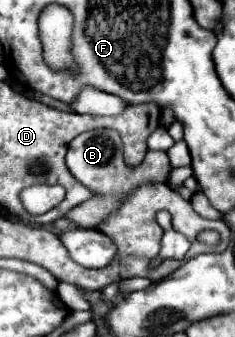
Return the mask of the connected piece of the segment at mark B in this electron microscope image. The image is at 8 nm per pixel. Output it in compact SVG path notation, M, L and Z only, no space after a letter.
M95 129L75 137L69 143L67 167L73 173L73 177L81 181L85 187L89 187L93 193L93 211L69 211L65 215L67 219L75 219L83 229L97 229L103 223L103 219L109 217L131 191L145 183L165 183L171 173L169 157L163 151L149 151L141 165L127 167L123 161L121 137L113 129Z

